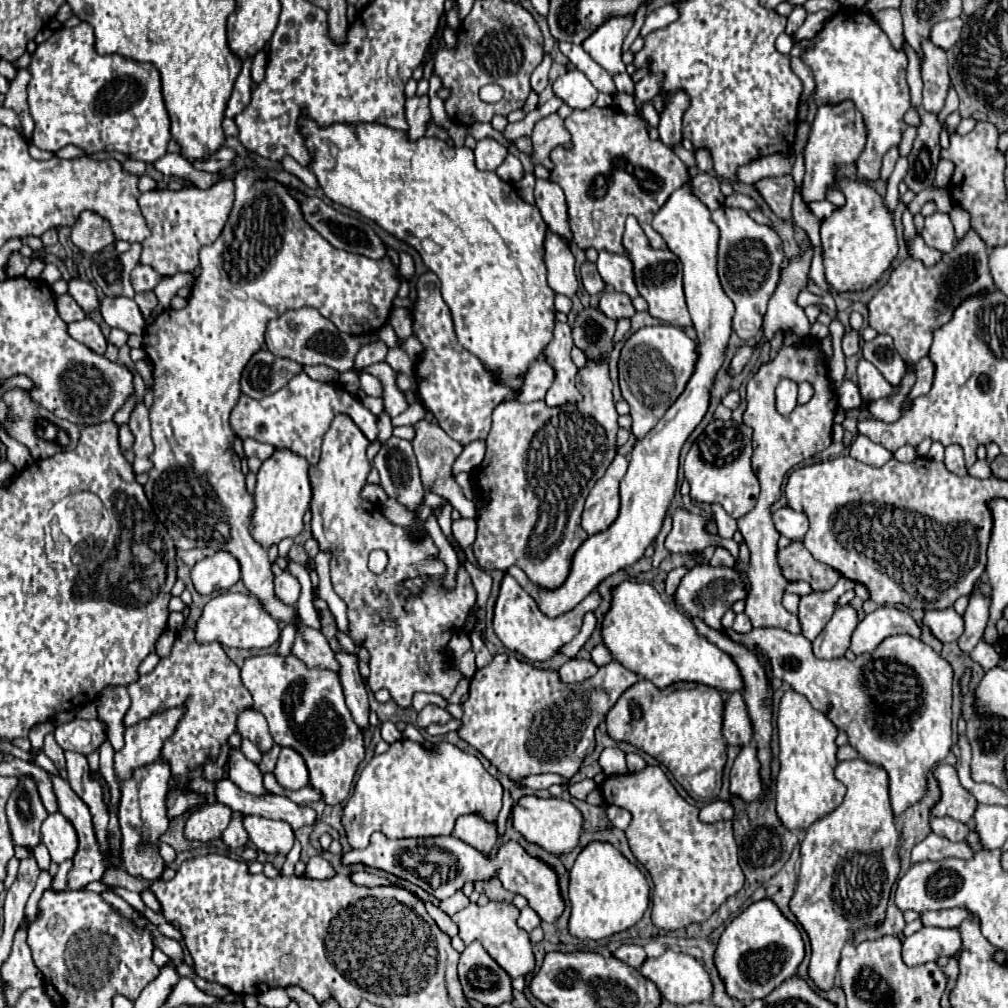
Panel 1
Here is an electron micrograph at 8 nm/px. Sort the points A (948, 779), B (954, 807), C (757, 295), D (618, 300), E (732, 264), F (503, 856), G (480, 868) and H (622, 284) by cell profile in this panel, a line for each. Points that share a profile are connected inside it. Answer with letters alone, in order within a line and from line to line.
A B
C E
D
F G
H

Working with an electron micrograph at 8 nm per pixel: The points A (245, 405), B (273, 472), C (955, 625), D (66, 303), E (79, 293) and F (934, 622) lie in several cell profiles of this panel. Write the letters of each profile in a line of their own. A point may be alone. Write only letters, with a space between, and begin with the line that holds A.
A
B
C F
D
E

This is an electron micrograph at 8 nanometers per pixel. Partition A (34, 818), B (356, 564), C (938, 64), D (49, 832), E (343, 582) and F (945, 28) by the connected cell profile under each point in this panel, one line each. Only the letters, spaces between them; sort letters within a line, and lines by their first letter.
A
B E
C
D
F

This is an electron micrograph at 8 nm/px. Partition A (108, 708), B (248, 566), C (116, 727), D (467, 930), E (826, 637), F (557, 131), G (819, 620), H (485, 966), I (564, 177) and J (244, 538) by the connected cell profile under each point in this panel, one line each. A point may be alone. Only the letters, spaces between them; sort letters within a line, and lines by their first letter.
A C
B J
D
E
F
G
H
I

